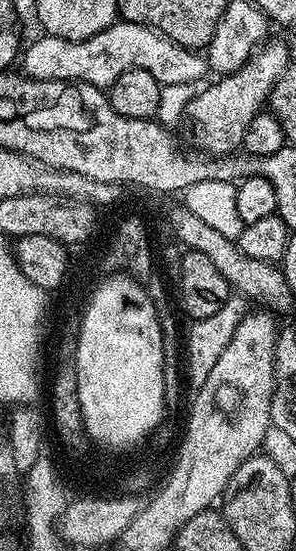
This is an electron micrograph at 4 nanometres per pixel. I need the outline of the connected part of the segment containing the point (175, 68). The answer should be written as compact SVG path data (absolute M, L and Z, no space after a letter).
M124 19L114 22L91 39L63 39L63 55L69 55L69 65L89 65L89 80L85 85L100 89L107 89L115 79L131 69L150 71L162 86L197 83L205 73L205 65L207 69L206 58L200 52L184 49L148 25L133 24Z

